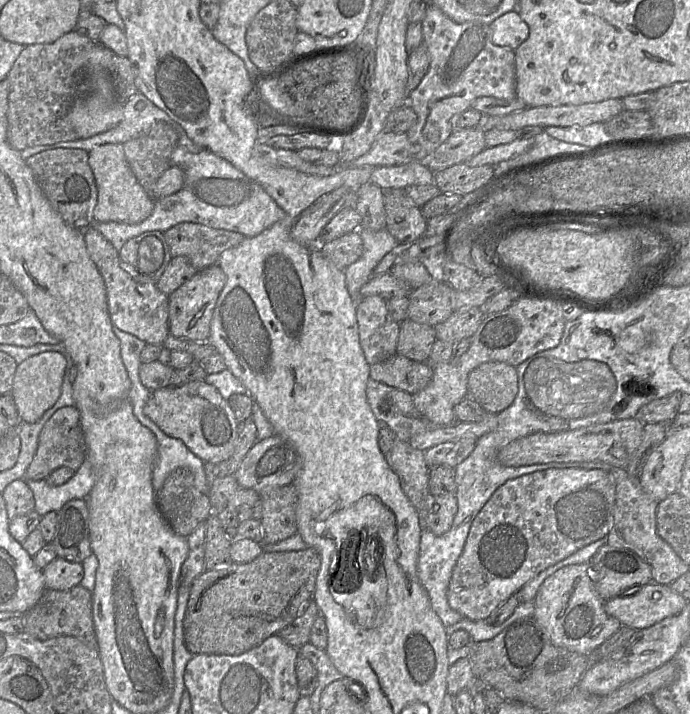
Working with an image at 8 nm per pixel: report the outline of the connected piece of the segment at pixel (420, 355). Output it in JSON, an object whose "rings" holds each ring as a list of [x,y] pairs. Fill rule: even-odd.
{"rings":[[[406,318],[400,323],[396,352],[416,362],[427,362],[435,340],[434,327]]]}

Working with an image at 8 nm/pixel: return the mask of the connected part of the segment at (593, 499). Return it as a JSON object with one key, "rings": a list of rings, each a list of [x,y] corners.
{"rings":[[[549,468],[507,480],[493,493],[471,524],[463,551],[452,570],[447,590],[449,606],[458,612],[462,618],[472,621],[485,620],[493,611],[506,602],[511,596],[516,594],[527,582],[538,575],[541,571],[567,558],[586,545],[605,538],[614,525],[614,508],[614,482],[606,471],[600,469]]]}

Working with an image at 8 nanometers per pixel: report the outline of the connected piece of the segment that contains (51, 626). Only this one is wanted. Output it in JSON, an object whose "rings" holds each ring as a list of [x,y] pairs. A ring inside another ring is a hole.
{"rings":[[[81,585],[63,591],[46,589],[39,601],[23,615],[23,620],[24,632],[36,639],[73,636],[97,649],[92,618],[92,592]]]}

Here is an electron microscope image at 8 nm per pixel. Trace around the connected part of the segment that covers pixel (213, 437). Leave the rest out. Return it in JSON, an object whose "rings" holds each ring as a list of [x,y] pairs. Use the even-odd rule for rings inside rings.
{"rings":[[[205,381],[151,391],[143,411],[163,432],[183,441],[204,462],[222,461],[234,452],[238,427],[235,414],[228,400]]]}

